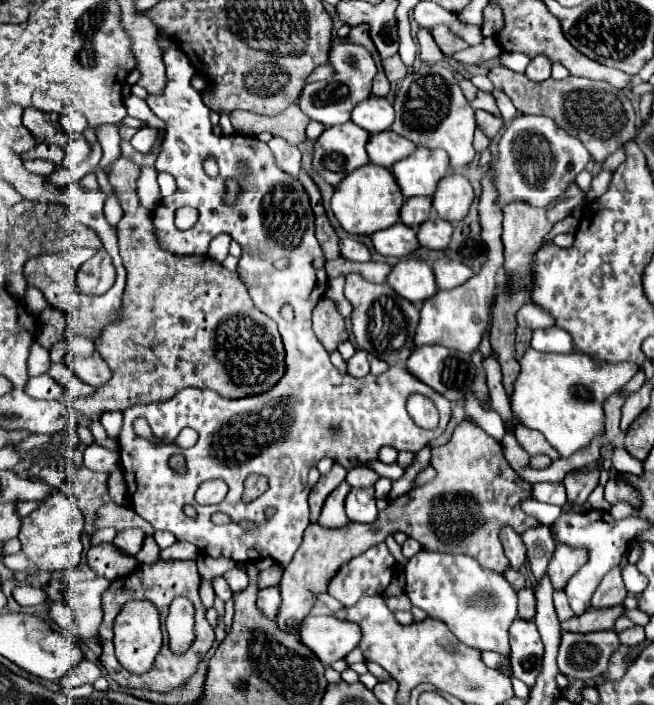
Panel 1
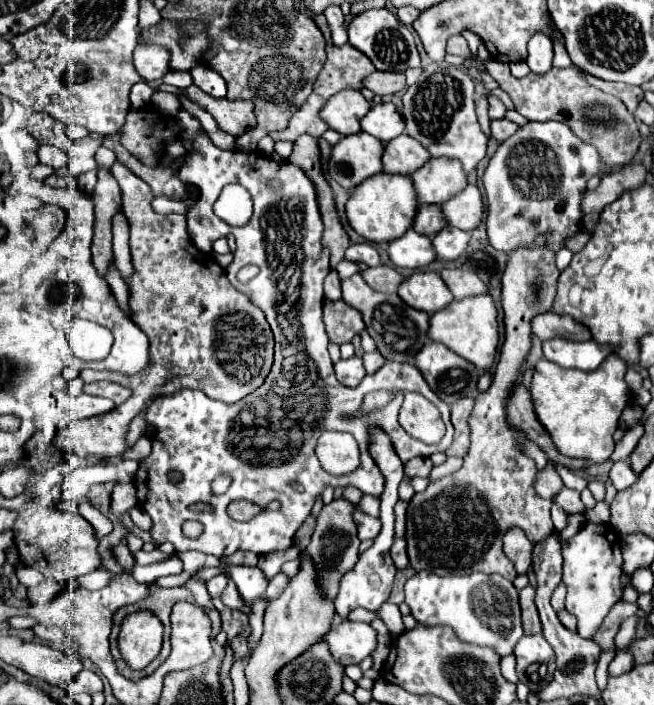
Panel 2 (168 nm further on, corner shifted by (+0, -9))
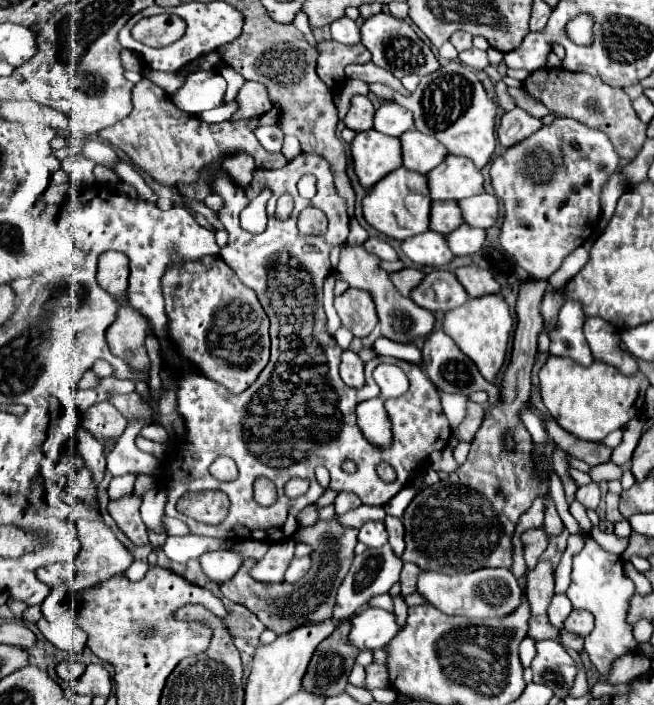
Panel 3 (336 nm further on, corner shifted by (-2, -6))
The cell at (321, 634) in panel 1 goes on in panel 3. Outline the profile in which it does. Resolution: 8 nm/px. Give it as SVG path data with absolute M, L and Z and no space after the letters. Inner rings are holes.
M365 607L359 615L353 617L349 643L355 645L359 651L381 649L391 639L395 639L399 631L401 627L395 619L395 613L377 607Z

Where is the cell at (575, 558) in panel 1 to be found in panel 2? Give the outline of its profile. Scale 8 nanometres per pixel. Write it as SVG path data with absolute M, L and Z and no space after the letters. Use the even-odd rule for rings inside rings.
M561 582L557 588L555 588L555 592L553 592L553 596L551 596L551 606L559 612L559 610L563 610L565 606L565 594L567 594L567 586L565 586L565 582Z

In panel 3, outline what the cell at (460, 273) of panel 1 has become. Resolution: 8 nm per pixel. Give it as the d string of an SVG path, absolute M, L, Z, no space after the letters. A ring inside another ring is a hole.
M469 265L469 267L459 267L455 271L457 279L463 283L463 287L467 289L469 297L483 297L489 293L499 293L501 287L495 281L495 277L491 275L491 271Z

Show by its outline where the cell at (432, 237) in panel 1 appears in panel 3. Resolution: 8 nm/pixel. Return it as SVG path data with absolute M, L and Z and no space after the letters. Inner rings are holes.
M463 223L459 229L447 235L447 241L455 255L473 255L475 251L479 251L479 247L483 247L485 235L487 233L483 229L475 229Z

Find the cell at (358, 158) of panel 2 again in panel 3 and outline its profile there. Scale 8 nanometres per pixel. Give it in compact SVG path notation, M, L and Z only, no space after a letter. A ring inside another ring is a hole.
M375 129L357 133L351 143L351 155L355 175L365 189L371 189L387 173L403 165L399 139L387 137Z

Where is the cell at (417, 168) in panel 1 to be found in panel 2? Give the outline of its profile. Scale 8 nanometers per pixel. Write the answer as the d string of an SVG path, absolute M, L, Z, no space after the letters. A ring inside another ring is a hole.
M431 158L421 170L409 174L409 178L421 204L441 204L467 186L461 162L449 158Z

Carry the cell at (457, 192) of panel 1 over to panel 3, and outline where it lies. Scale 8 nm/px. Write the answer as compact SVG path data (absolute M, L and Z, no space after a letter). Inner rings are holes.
M481 193L467 197L459 201L459 207L463 209L463 219L471 227L489 229L499 219L499 201L495 195Z

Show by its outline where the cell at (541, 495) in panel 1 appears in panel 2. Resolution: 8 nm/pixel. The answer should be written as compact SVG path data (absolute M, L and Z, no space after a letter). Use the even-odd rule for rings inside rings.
M561 488L559 494L553 498L553 502L557 506L561 506L567 514L575 514L575 512L583 512L585 510L585 506L583 506L583 502L579 498L579 492L569 490L569 488Z

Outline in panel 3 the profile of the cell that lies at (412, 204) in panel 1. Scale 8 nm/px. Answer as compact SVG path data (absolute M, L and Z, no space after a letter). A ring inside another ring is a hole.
M431 203L431 229L437 233L451 233L455 227L463 225L463 215L459 211L457 203Z

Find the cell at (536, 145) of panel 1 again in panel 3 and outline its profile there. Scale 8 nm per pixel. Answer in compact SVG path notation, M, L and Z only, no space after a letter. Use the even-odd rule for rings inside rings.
M555 119L541 131L533 133L525 141L509 147L491 165L491 181L495 195L503 201L505 221L501 229L501 247L517 259L517 263L531 273L533 279L549 279L563 263L563 259L581 247L595 231L601 215L601 189L603 183L617 171L619 155L613 149L611 139L575 119Z

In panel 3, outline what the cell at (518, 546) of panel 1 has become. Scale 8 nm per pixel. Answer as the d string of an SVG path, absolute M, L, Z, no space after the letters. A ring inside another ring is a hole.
M543 527L529 529L523 533L523 545L525 545L525 563L529 569L533 569L541 557L541 553L549 545L549 535L543 531Z

